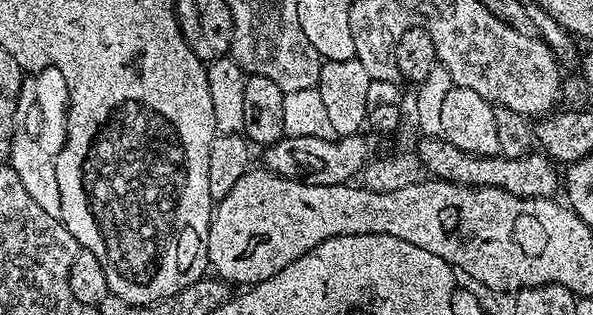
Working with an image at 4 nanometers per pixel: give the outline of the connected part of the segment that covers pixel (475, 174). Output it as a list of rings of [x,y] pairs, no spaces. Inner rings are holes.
[[[440,137],[429,138],[421,143],[418,151],[423,162],[424,159],[428,162],[428,167],[432,170],[429,172],[435,178],[444,179],[447,183],[459,183],[461,187],[497,187],[523,199],[546,199],[557,194],[555,192],[556,187],[558,191],[557,168],[552,160],[543,153],[533,153],[521,159],[481,157],[466,153]]]

